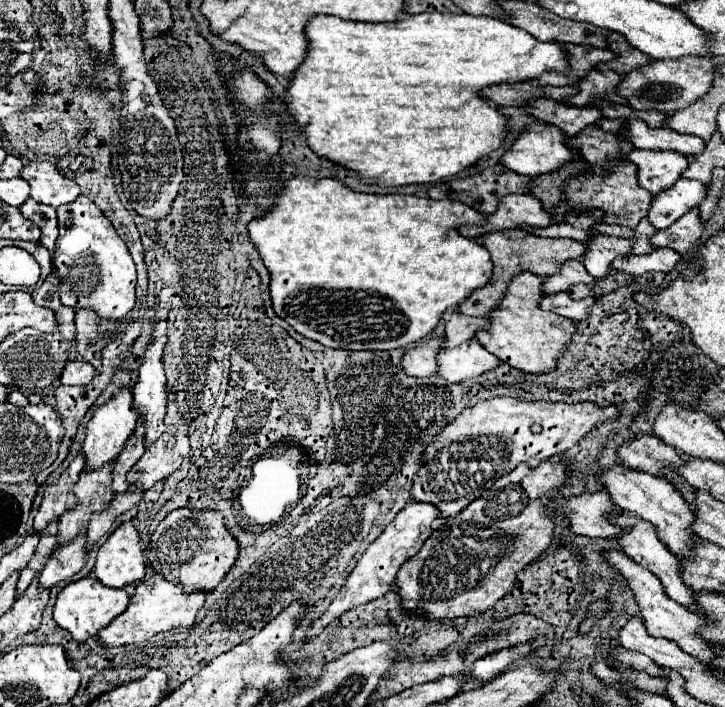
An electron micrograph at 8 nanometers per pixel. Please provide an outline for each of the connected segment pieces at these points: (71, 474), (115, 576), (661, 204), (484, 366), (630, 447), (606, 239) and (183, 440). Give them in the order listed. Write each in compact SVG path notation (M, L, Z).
M78 454L70 462L70 466L62 472L62 476L44 488L44 498L42 498L40 510L34 516L34 526L32 526L34 534L40 534L52 520L60 518L66 510L72 510L76 506L72 488L78 482L82 468L84 468L82 454Z
M126 522L120 524L98 550L94 574L110 588L124 588L144 578L144 556L136 528Z
M680 178L670 190L666 190L666 194L654 196L648 220L652 222L654 228L666 230L676 220L680 220L688 210L700 206L706 194L708 194L706 184L698 180Z
M466 342L456 348L444 348L438 354L440 376L452 384L470 378L470 372L488 372L500 366L500 360L490 354L480 342Z
M644 434L624 444L618 450L618 458L630 468L666 478L690 506L696 506L696 488L678 474L678 468L684 466L686 460L654 434Z
M596 234L588 242L588 250L582 258L588 274L592 274L594 278L606 278L608 274L612 274L614 272L612 260L618 256L630 256L634 242L636 242L634 238L624 240L624 238L612 238L612 236Z
M168 394L168 412L164 418L166 424L166 432L154 442L154 446L150 446L150 450L144 452L144 456L132 466L132 470L128 472L126 480L128 486L142 486L144 490L150 490L156 482L166 480L184 460L184 456L190 452L190 438L188 438L188 426L182 420L182 414L178 412L178 406L174 402L174 396Z

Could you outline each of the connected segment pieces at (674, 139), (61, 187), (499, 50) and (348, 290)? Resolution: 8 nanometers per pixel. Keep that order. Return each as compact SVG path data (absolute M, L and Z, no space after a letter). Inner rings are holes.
M628 120L630 142L644 150L672 150L684 156L696 156L706 148L706 142L698 136L678 134L670 128L650 128L644 120Z
M30 162L20 176L30 182L32 186L30 196L36 202L42 202L54 208L72 202L80 194L80 186L74 180L66 178L50 162Z
M424 12L418 16L408 16L398 22L380 22L380 24L366 24L366 22L352 22L342 20L336 16L314 16L308 22L308 38L310 38L310 56L306 58L306 64L302 64L294 78L290 80L290 86L286 90L286 104L290 114L296 118L300 128L308 136L310 148L322 156L330 158L332 162L338 162L342 166L348 166L352 170L358 170L362 178L374 180L374 184L380 186L402 186L402 184L436 184L440 178L448 178L458 174L460 170L472 166L482 156L490 154L492 150L500 148L504 138L508 136L508 118L502 114L500 108L492 106L490 100L482 96L482 90L492 84L518 84L538 78L544 72L566 72L570 68L570 58L562 44L558 42L540 42L534 36L530 36L526 30L512 26L506 20L498 20L492 16L470 16L470 14L438 14L438 12Z
M296 176L284 182L284 190L272 208L270 214L262 218L254 218L248 224L250 240L258 248L266 268L270 270L270 296L274 312L286 320L298 334L316 340L328 348L342 348L342 350L394 350L416 344L418 340L426 338L438 324L444 312L458 310L458 306L476 290L484 288L492 276L492 260L488 250L470 238L464 238L458 232L458 226L478 226L484 224L486 216L470 206L456 202L456 200L432 200L432 198L418 198L408 194L366 194L348 188L344 182L336 178L302 178Z

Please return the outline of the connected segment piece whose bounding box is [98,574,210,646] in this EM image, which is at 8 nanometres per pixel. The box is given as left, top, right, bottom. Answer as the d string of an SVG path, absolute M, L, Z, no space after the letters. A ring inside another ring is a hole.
M158 574L156 578L144 580L136 586L136 594L130 598L130 604L124 610L124 614L120 614L118 618L114 618L114 622L102 628L98 632L98 638L104 646L126 646L126 644L138 646L158 632L166 632L176 626L192 626L208 594L210 592L206 590L194 590L190 594L184 594L179 583L168 581Z

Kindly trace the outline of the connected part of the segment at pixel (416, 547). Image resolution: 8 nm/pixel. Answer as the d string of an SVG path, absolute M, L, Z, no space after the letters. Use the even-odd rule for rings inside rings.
M408 502L398 514L396 518L384 528L384 532L368 546L368 550L364 552L364 556L358 560L356 568L352 570L352 574L348 576L342 592L338 592L338 596L332 600L332 604L328 606L328 610L312 622L312 628L306 632L306 638L312 638L316 634L322 632L322 628L326 624L330 624L334 618L342 616L346 610L350 608L356 608L364 602L370 602L370 600L376 600L380 598L382 594L386 594L386 590L396 582L396 574L400 570L400 566L416 556L422 548L422 544L426 542L426 538L432 534L432 522L440 516L438 508L434 504L426 504L426 502Z

